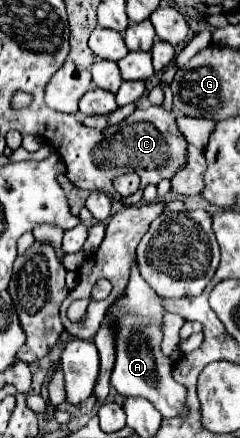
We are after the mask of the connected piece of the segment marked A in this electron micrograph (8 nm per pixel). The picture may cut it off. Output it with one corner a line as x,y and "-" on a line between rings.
137,265
131,271
131,281
127,291
115,305
108,308
115,329
115,367
111,373
111,385
123,397
145,397
163,417
183,415
185,409
185,387
175,383
171,377
173,361
161,353
163,339
163,297
159,297
139,275

